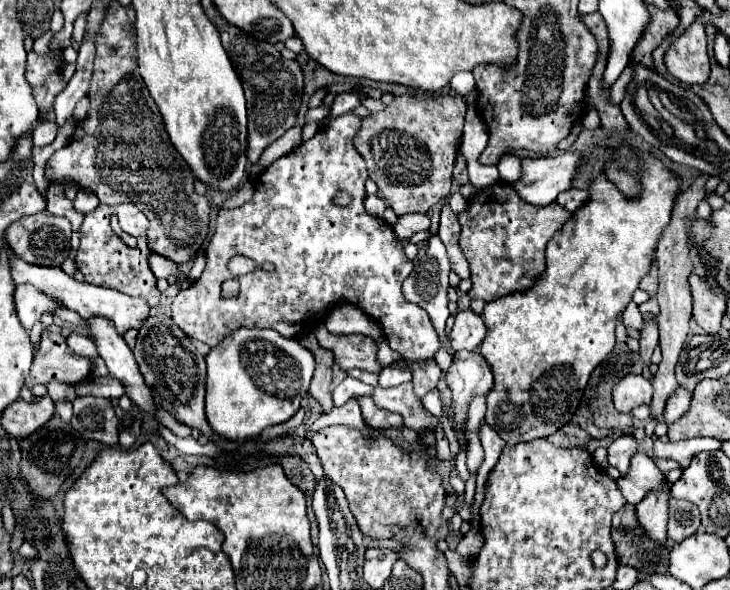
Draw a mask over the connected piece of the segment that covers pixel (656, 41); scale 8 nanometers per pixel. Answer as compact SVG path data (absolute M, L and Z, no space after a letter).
M647 4L647 10L651 14L651 24L647 24L647 30L643 32L643 38L639 38L635 50L631 56L641 62L647 68L653 68L651 52L661 44L661 40L679 24L679 18L673 10L659 10L653 4Z

